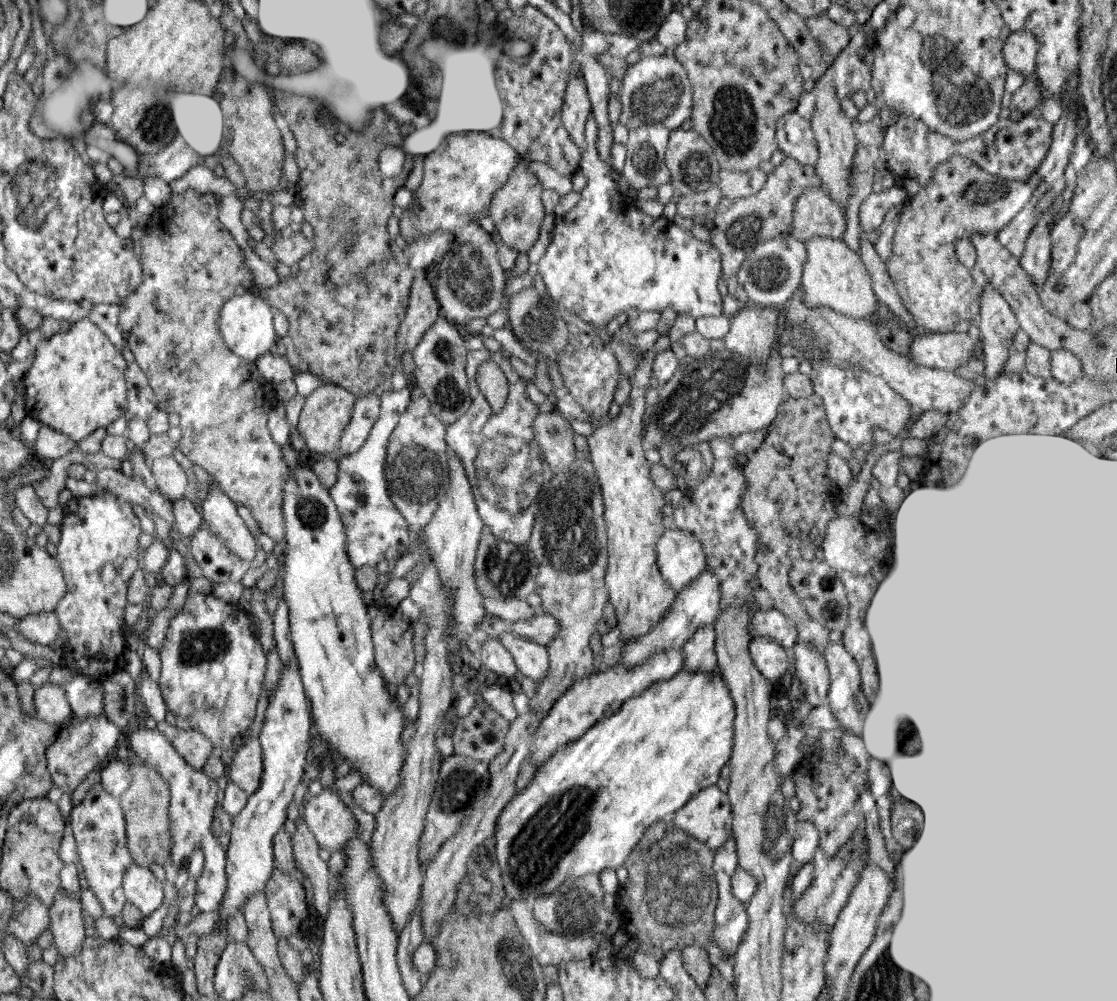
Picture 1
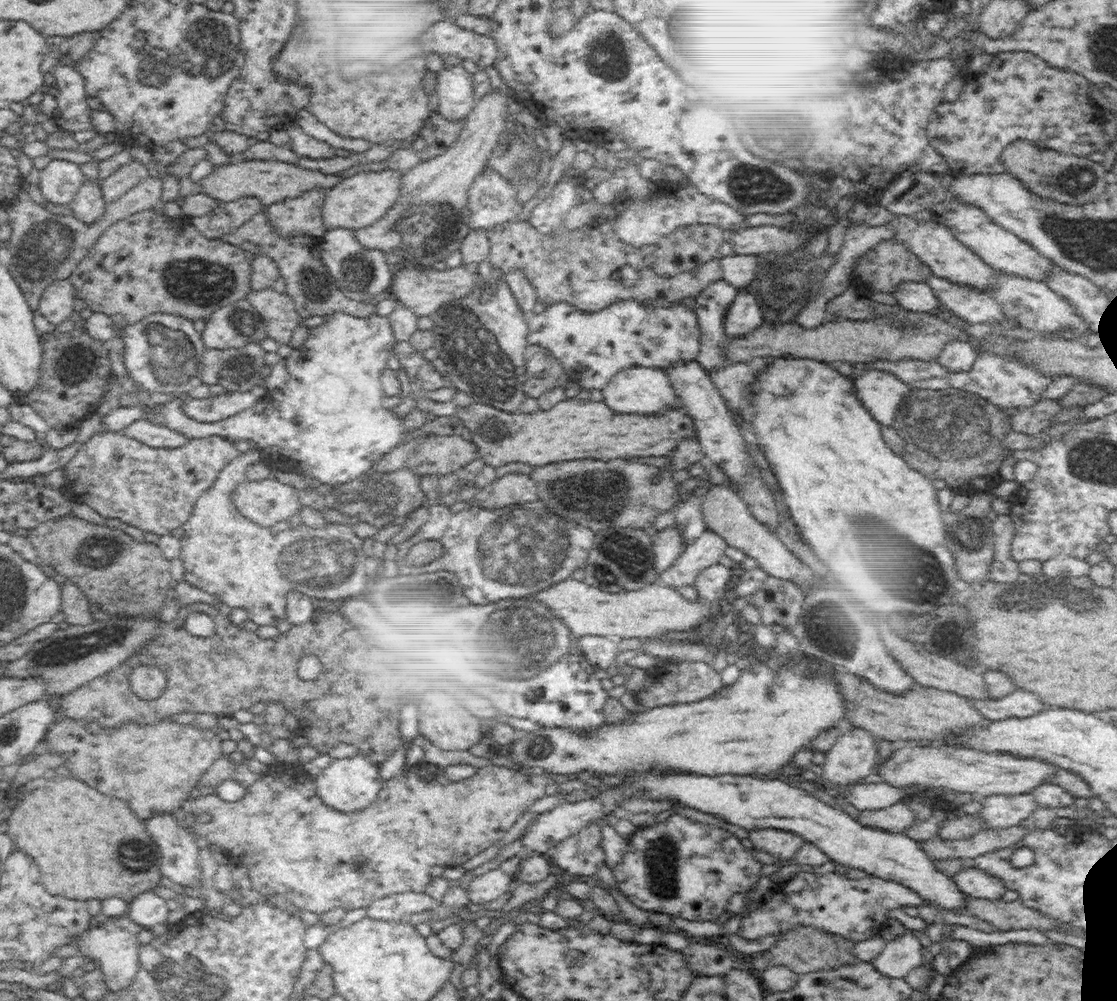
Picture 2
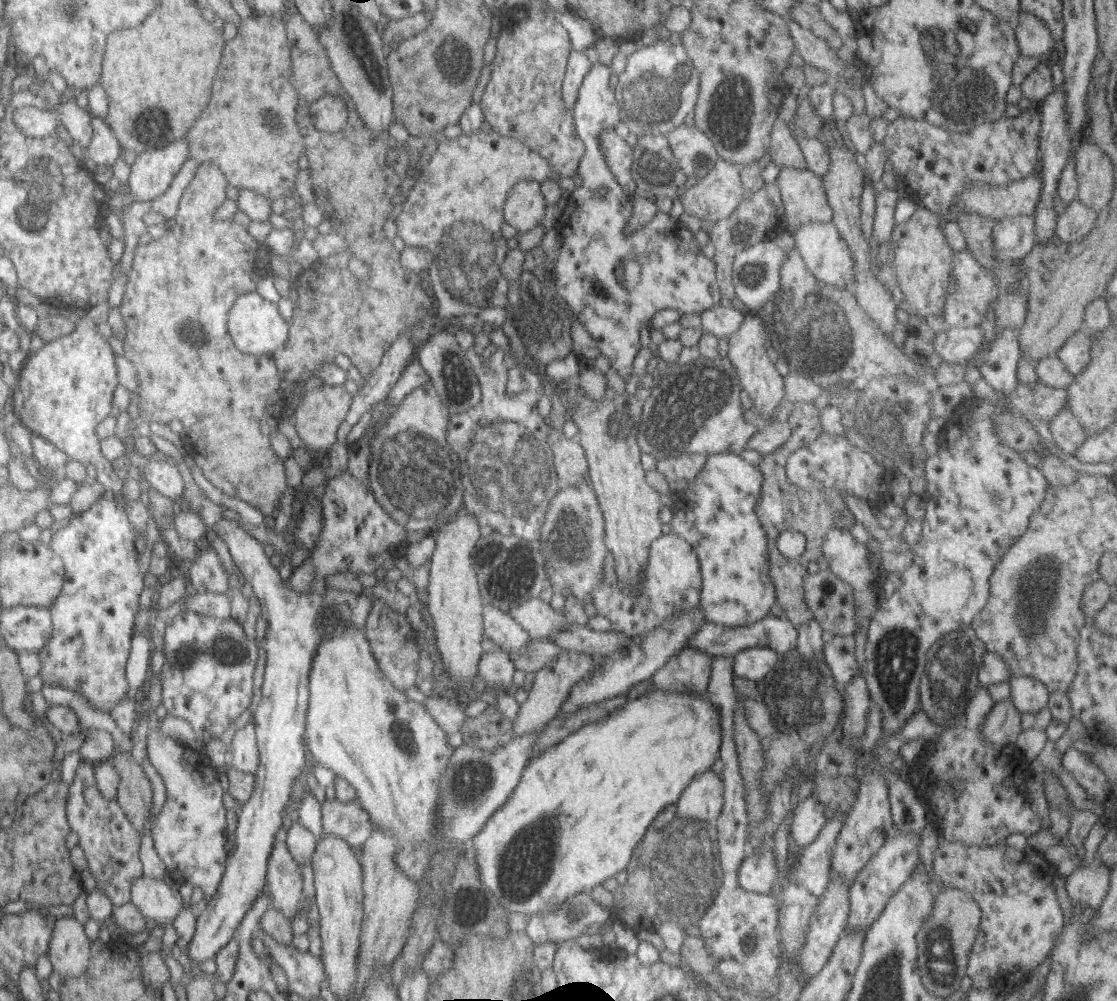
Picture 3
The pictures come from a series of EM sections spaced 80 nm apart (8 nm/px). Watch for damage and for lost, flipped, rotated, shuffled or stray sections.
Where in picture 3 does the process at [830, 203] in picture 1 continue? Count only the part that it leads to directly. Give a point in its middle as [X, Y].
[804, 194]

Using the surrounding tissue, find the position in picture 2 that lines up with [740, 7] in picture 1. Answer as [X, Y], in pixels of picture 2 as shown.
[91, 260]

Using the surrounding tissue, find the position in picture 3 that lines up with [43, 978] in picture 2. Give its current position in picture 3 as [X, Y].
[21, 47]

